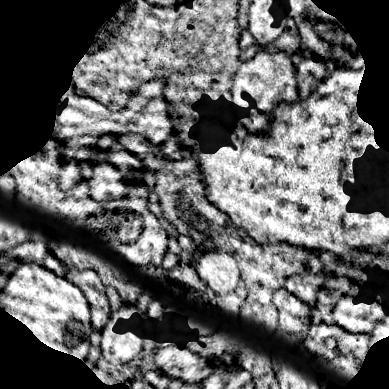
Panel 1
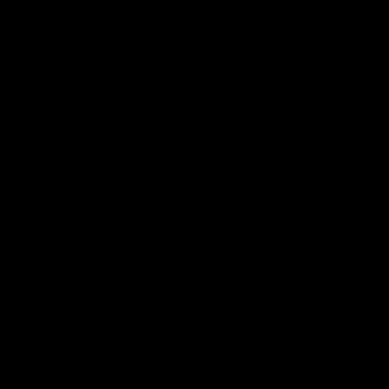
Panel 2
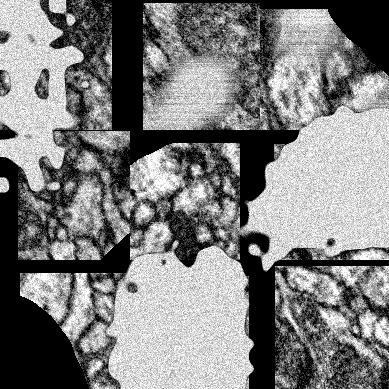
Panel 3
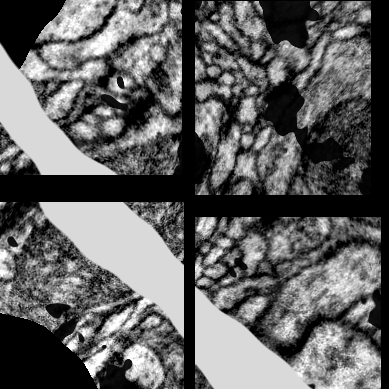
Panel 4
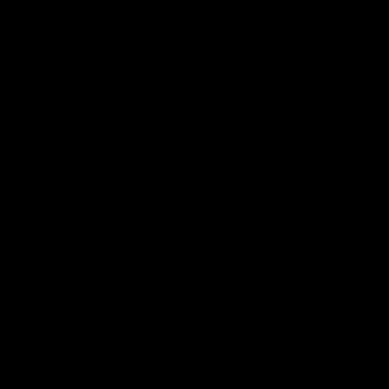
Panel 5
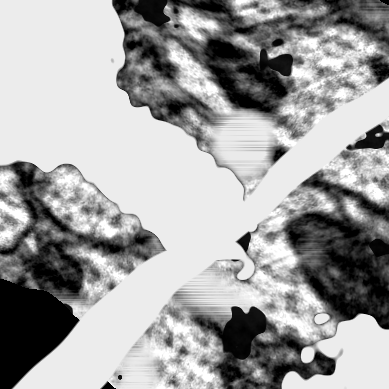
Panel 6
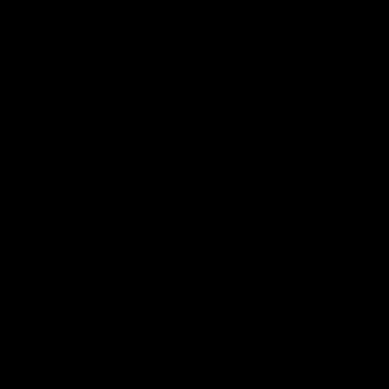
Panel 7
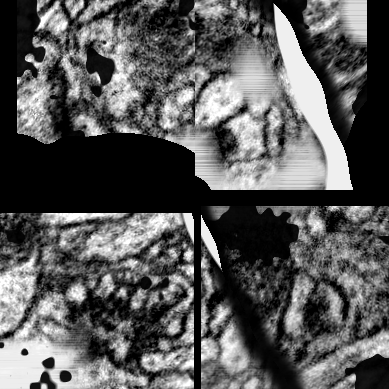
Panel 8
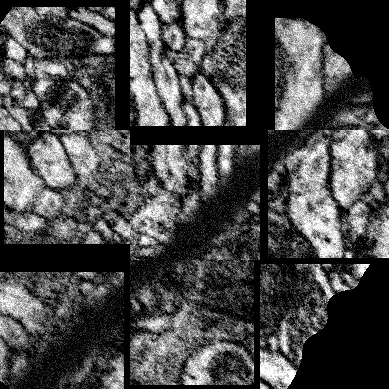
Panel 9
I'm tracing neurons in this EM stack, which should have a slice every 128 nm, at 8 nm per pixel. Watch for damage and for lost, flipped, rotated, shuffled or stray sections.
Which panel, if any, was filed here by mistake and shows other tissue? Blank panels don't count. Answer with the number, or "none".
6

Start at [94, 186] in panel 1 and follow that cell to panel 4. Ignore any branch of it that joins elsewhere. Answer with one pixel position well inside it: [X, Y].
[228, 147]

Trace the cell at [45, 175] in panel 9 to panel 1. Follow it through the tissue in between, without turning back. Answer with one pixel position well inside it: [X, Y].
[357, 314]

